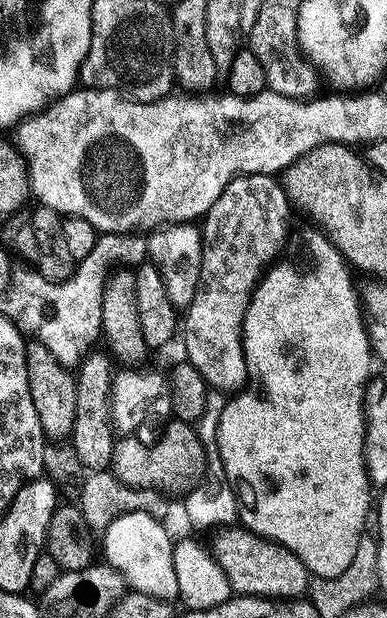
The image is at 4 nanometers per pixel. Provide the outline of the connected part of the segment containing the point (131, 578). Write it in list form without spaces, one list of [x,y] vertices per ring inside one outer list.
[[[129,511],[106,524],[100,535],[100,551],[106,554],[105,562],[121,573],[131,592],[174,601],[179,596],[173,569],[172,538],[166,532],[166,525],[163,520],[153,519],[143,511]]]

